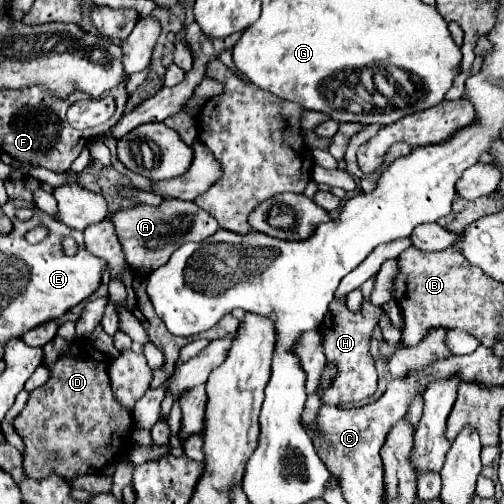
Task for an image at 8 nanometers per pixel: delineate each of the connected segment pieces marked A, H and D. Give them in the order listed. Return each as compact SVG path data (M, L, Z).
M164 200L158 208L156 206L120 208L110 216L110 222L114 224L116 236L126 254L126 262L132 264L136 272L144 272L144 276L156 270L158 266L166 264L170 254L176 248L180 248L180 244L202 242L218 230L218 224L216 220L212 220L212 216L208 216L194 202L182 200Z
M332 300L328 314L320 324L320 334L322 334L324 356L328 364L336 368L336 376L332 378L332 384L328 388L320 390L322 404L342 406L350 402L362 402L376 392L378 372L376 372L376 360L370 354L370 338L380 320L382 320L382 308L372 306L368 300L362 302L358 312L352 312L346 306L346 300Z
M84 340L84 354L72 354L62 358L60 362L48 366L52 370L52 380L44 386L30 392L28 404L22 414L14 418L14 430L26 444L24 470L30 478L48 478L52 472L62 478L74 478L82 474L96 474L100 468L110 464L116 454L130 450L130 432L132 432L132 416L124 410L112 394L110 378L108 378L110 358Z

